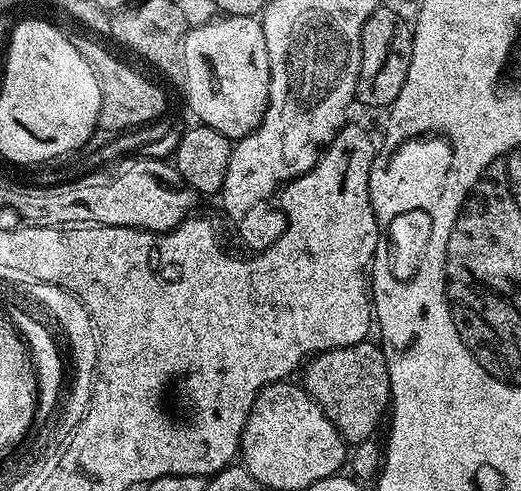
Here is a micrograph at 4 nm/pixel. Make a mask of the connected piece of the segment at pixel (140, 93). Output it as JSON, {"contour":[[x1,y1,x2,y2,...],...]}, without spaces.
{"contour":[[74,39,78,52,90,63,90,68,96,73,100,85,100,113,98,127,106,131,125,133,133,131,146,124,161,120,167,114,167,92,149,83,144,83,143,72,121,63,112,52,90,39]]}

